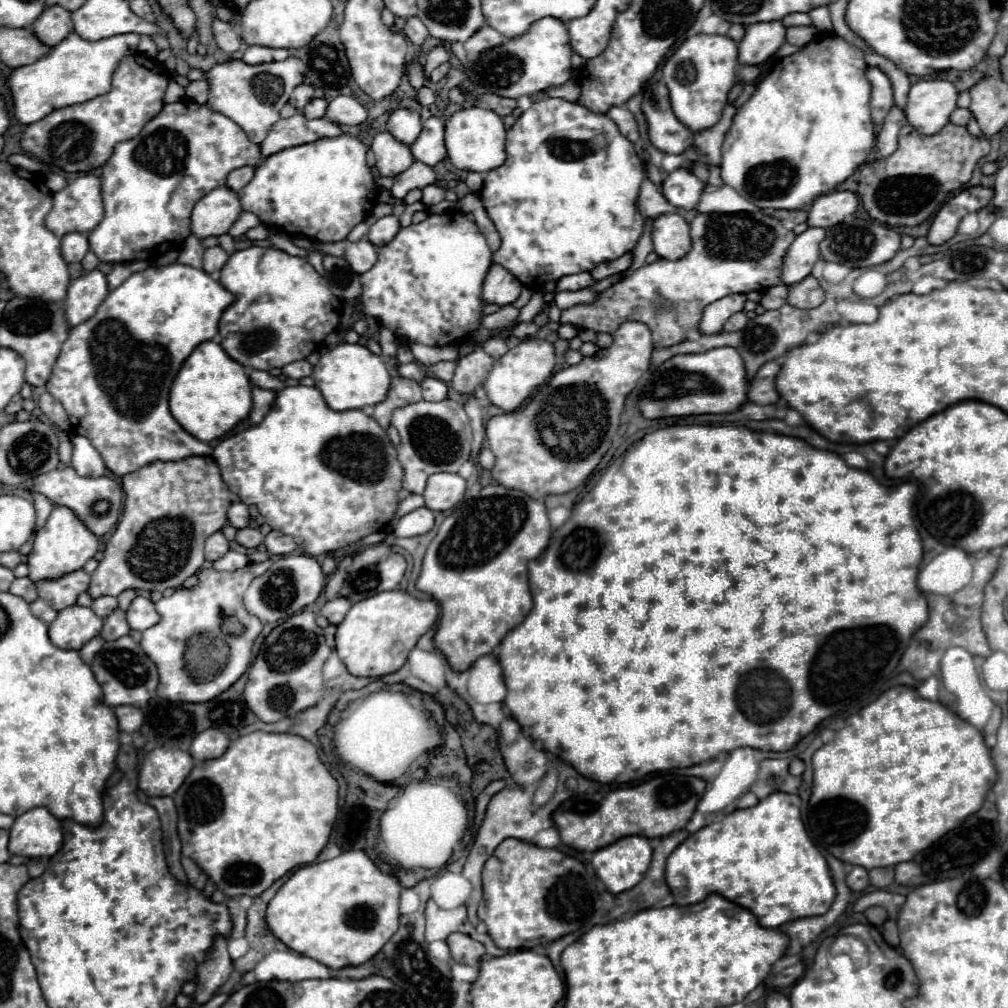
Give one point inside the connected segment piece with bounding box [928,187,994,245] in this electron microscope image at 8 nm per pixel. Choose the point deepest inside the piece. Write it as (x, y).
(945, 224)

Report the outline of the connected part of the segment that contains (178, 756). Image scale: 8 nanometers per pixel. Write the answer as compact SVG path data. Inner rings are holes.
M156 747L144 757L138 787L148 797L172 795L192 771L194 759L188 751Z

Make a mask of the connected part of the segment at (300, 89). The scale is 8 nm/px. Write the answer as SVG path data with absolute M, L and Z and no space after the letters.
M298 85L298 87L292 91L288 103L290 103L292 107L296 107L296 111L302 111L304 105L312 99L312 95L314 95L314 87L312 87L312 85Z

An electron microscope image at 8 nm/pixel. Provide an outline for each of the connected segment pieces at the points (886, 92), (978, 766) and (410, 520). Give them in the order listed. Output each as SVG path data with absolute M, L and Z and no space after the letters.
M868 67L866 77L872 83L872 101L870 101L870 109L872 109L872 119L876 125L884 123L884 117L888 115L890 107L894 107L894 97L892 97L892 83L886 77L884 71L880 71L878 67Z
M898 685L898 687L892 687L892 689L884 691L874 703L870 703L864 709L860 709L858 713L850 715L848 721L846 721L846 725L836 733L834 741L826 743L824 747L820 747L814 753L812 765L814 765L814 787L812 787L810 811L808 811L808 829L810 829L810 835L812 835L812 839L814 839L814 843L818 847L826 849L836 859L840 859L844 863L860 865L864 869L890 867L890 865L898 865L902 861L914 859L916 853L924 851L932 843L936 843L942 835L946 835L948 831L956 829L968 815L976 813L982 807L986 793L990 791L990 787L998 779L996 767L994 767L992 757L990 757L990 747L986 747L986 743L984 743L984 735L976 727L972 727L970 723L966 723L964 719L960 719L956 713L952 713L950 709L946 709L942 703L922 699L916 693L916 689L904 687L904 685Z
M420 507L400 517L394 527L394 533L396 537L416 537L428 533L432 527L434 527L434 513L428 507Z

